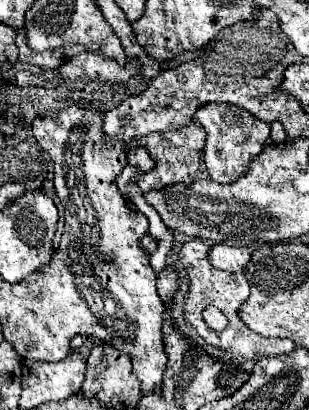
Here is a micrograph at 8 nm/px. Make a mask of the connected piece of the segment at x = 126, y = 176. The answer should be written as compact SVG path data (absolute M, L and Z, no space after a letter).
M126 165L125 171L115 180L119 191L123 196L127 196L128 188L129 188L129 181L133 176L136 176L137 168L133 168L132 166Z

